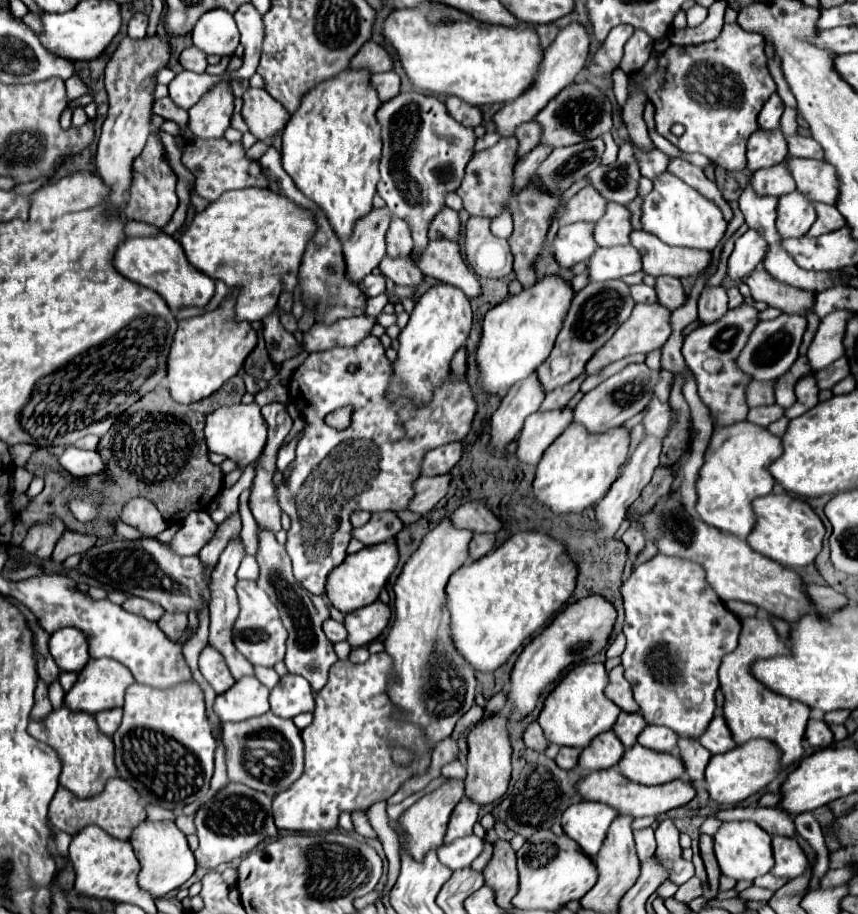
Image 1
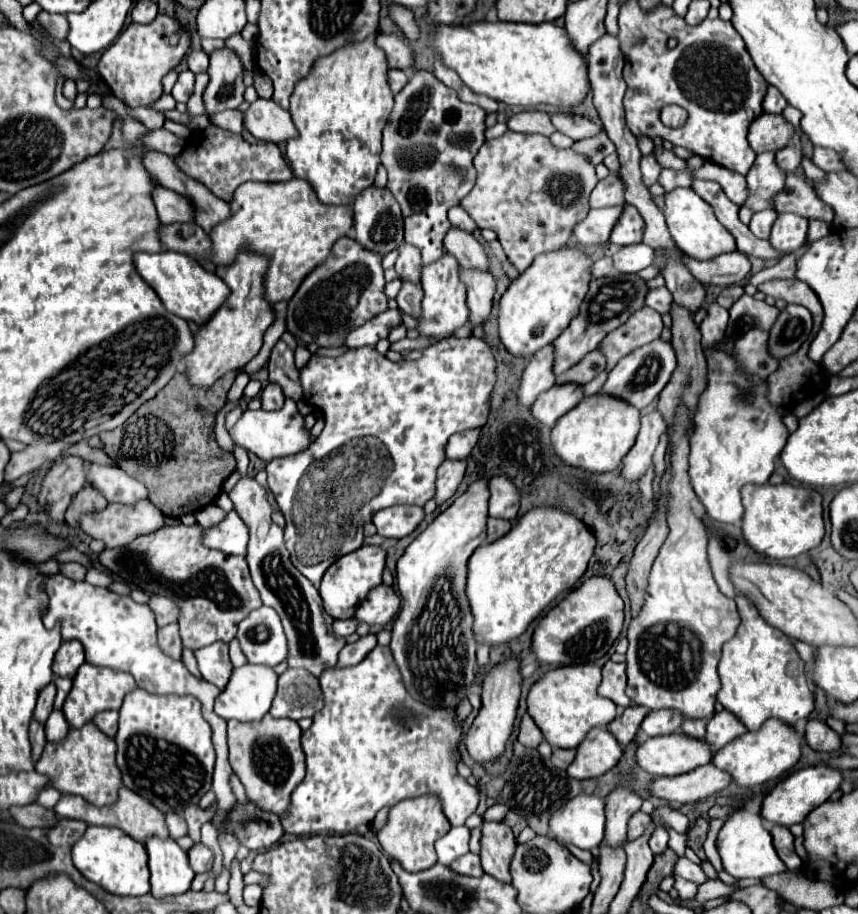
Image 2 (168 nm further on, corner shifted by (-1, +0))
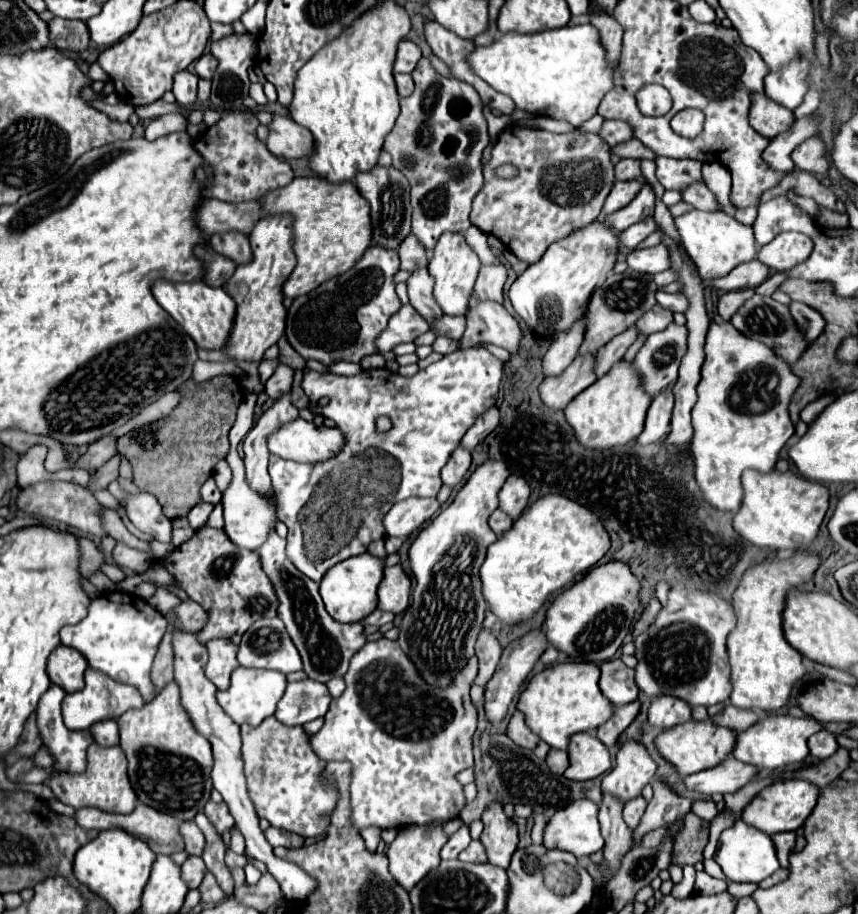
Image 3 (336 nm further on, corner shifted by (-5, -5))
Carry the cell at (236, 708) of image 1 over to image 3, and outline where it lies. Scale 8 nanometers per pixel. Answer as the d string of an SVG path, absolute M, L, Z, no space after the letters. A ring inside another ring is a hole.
M238 666L232 672L232 682L228 686L228 690L218 692L218 704L222 706L222 710L236 722L236 724L250 724L250 726L258 726L264 718L272 716L276 710L278 700L282 698L284 690L286 690L286 676L282 672L276 670L256 670L256 668L244 668Z

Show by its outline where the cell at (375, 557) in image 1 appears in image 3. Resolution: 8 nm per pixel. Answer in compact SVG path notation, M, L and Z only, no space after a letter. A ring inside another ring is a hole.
M368 552L348 558L344 562L340 562L338 566L332 566L326 574L326 578L322 578L320 582L320 596L326 604L326 612L338 620L338 622L360 622L364 620L368 614L372 614L378 606L378 584L382 580L382 570L384 570L384 562L370 556Z

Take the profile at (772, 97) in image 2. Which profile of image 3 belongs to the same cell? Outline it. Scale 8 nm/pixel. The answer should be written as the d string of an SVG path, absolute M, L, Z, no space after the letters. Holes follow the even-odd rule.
M790 62L786 70L778 70L778 74L768 74L764 78L764 90L778 104L794 110L802 104L806 90L806 70L810 70L810 62Z

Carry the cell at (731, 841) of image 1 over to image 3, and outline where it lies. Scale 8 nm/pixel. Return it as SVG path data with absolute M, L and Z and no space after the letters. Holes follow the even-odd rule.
M736 820L734 826L730 826L728 830L724 830L720 834L718 850L714 854L714 860L720 864L722 872L732 882L756 882L758 884L764 878L772 876L780 868L770 836L760 832L760 830L754 830L752 826L748 826L742 820Z

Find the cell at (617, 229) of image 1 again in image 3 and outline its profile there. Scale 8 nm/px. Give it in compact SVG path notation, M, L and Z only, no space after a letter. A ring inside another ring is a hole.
M646 218L646 220L636 222L634 226L626 228L626 230L620 234L620 242L622 242L626 248L634 250L634 248L636 248L642 240L646 240L646 236L650 236L654 230L656 230L654 218Z

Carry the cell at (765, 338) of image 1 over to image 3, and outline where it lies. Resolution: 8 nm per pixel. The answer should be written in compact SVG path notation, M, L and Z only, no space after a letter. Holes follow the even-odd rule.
M792 302L790 310L792 310L792 316L794 316L798 328L802 330L802 334L810 342L814 342L826 326L826 320L822 318L822 314L818 314L818 310L814 310L802 302Z

